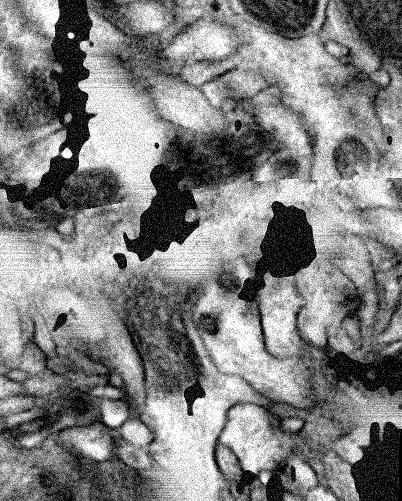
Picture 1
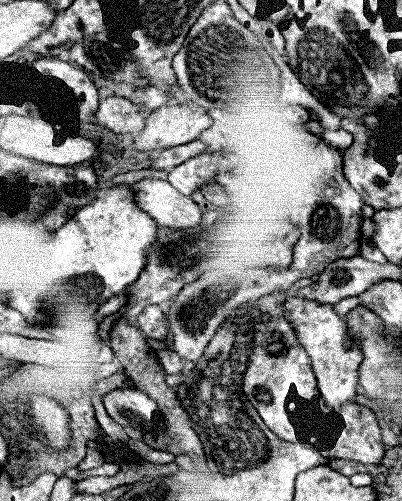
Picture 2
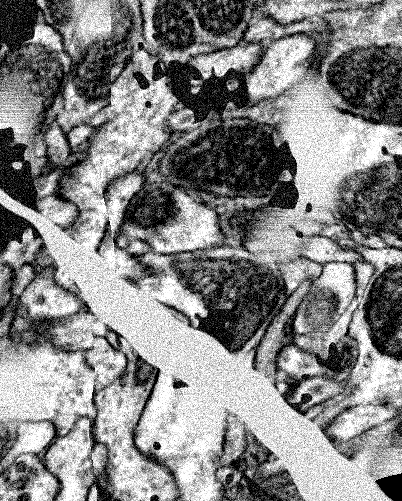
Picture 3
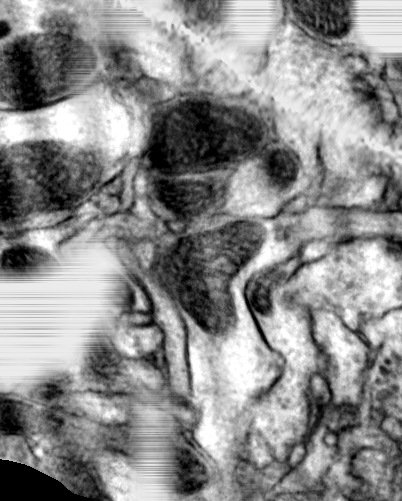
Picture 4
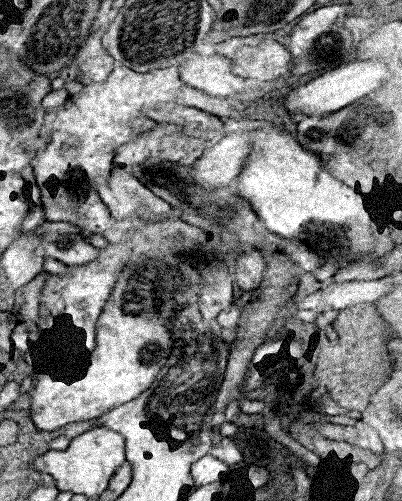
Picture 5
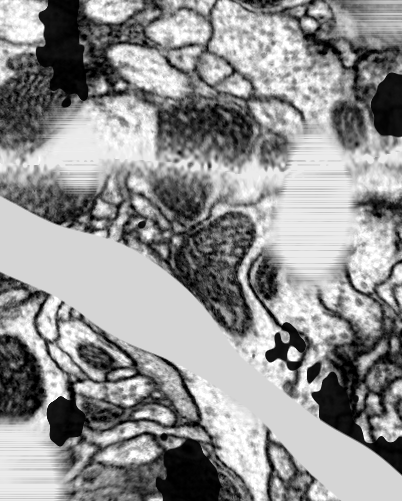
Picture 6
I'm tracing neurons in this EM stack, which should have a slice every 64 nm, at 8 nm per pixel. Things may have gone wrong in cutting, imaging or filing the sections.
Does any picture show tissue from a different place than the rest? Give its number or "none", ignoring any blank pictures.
none

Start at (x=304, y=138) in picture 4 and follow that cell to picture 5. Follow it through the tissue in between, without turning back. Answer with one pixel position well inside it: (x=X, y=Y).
(x=143, y=147)

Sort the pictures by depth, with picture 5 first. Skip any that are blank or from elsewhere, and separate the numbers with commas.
5, 2, 1, 6, 4, 3

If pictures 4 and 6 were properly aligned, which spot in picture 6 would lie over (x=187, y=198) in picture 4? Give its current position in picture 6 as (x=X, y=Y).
(x=177, y=192)

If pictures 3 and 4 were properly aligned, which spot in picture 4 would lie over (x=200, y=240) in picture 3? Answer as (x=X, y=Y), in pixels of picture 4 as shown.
(x=229, y=211)

